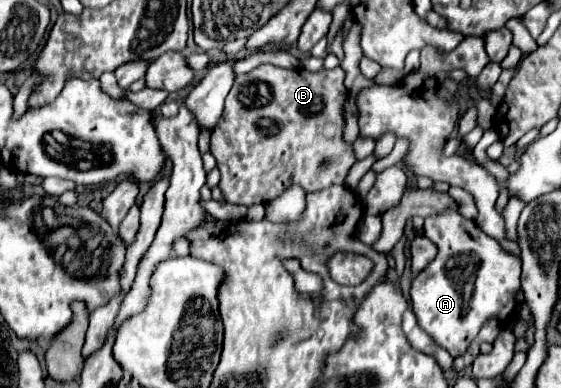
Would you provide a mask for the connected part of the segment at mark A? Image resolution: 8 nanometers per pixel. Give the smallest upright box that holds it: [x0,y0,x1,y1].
[410,211,520,357]

